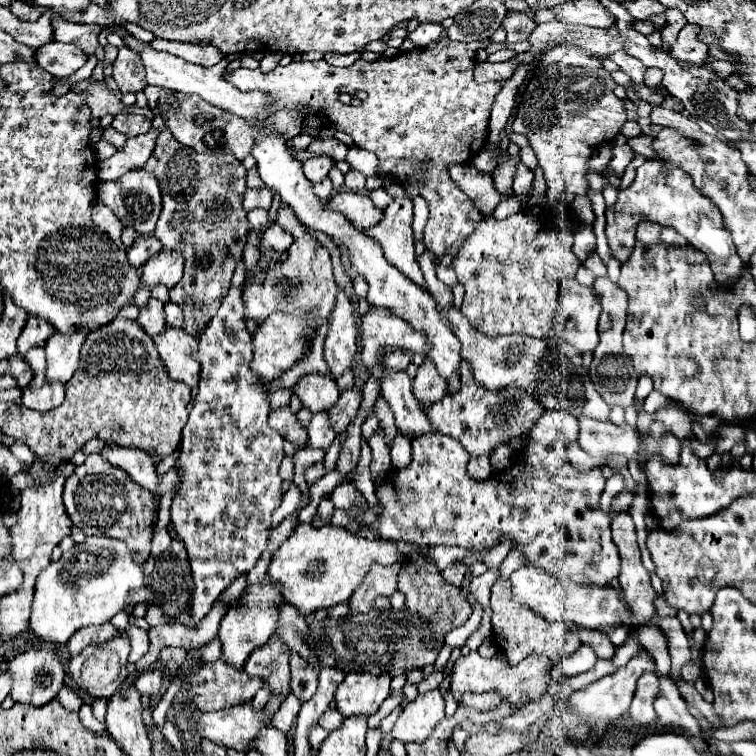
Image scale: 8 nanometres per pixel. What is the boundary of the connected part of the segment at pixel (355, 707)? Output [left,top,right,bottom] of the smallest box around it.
[335,673,391,717]

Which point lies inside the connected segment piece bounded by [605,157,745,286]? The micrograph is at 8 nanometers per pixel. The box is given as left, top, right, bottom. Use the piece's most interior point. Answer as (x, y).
(669, 197)

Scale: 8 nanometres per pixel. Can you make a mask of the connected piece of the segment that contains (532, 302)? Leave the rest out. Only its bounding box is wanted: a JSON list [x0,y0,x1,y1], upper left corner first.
[453,211,581,337]

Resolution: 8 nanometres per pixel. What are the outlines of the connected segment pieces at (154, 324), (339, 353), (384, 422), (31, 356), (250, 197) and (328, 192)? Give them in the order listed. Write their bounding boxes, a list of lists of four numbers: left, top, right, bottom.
[[137,297,167,335],[325,289,357,375],[375,396,398,446],[25,346,46,388],[243,187,273,211],[315,177,333,201]]

